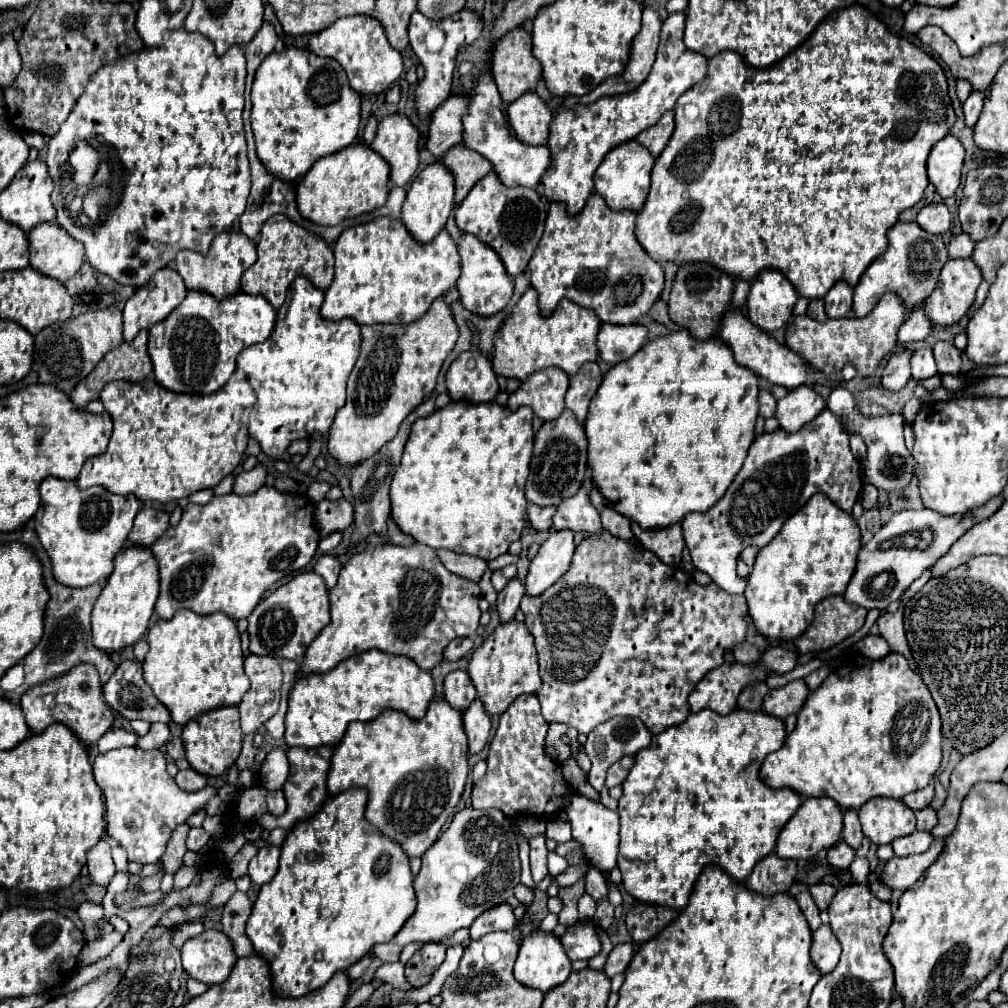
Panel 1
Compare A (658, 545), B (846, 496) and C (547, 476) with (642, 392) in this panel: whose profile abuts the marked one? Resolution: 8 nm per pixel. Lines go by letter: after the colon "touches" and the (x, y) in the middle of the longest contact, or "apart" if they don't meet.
A: touches (653, 528)
B: touches (739, 470)
C: touches (586, 451)

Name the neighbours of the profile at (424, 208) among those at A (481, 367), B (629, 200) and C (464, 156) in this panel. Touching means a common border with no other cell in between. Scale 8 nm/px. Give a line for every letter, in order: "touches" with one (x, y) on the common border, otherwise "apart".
A: apart
B: apart
C: touches (453, 179)

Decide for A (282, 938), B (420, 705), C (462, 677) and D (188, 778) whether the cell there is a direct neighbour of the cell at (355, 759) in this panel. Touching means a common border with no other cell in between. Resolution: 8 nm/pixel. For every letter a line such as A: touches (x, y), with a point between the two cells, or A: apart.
A: touches (368, 821)
B: touches (380, 715)
C: touches (451, 706)
D: apart

